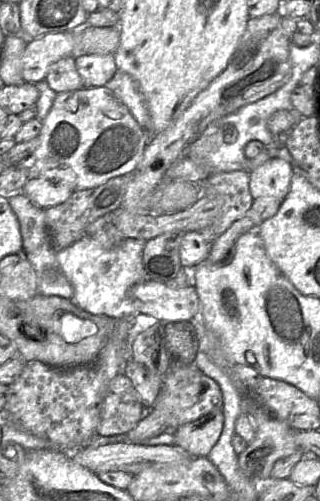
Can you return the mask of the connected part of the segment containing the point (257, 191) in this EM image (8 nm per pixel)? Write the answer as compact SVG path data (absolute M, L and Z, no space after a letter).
M274 157L249 172L249 189L253 199L275 197L284 200L294 171L291 164Z

